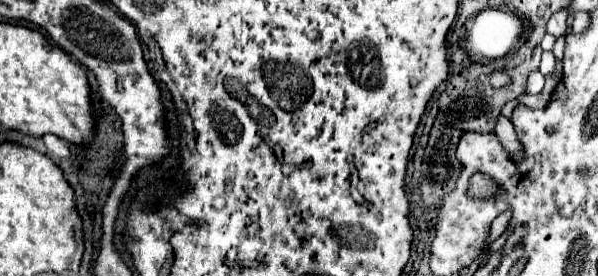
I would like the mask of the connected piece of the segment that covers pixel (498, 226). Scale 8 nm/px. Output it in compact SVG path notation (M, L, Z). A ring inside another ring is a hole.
M508 209L508 211L504 211L502 215L498 215L498 219L492 223L492 229L490 229L490 239L488 239L488 245L492 243L492 241L496 241L504 231L506 231L506 227L508 227L508 223L510 223L510 219L512 219L512 211Z

